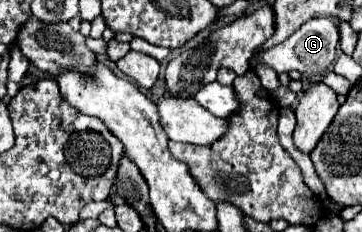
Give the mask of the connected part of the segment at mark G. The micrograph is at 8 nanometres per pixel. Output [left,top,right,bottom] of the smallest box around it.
[259,17,339,75]

